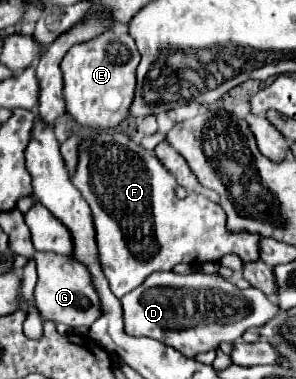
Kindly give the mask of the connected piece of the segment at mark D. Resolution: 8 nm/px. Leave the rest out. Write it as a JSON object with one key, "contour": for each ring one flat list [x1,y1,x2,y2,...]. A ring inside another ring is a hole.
{"contour":[[154,272,134,292,122,298,124,328,130,336,148,336,176,348,186,358,216,350,222,342,238,340,248,328,260,328,272,320,280,308,268,298,226,298,222,284,206,280,204,272,186,276,174,272]]}

